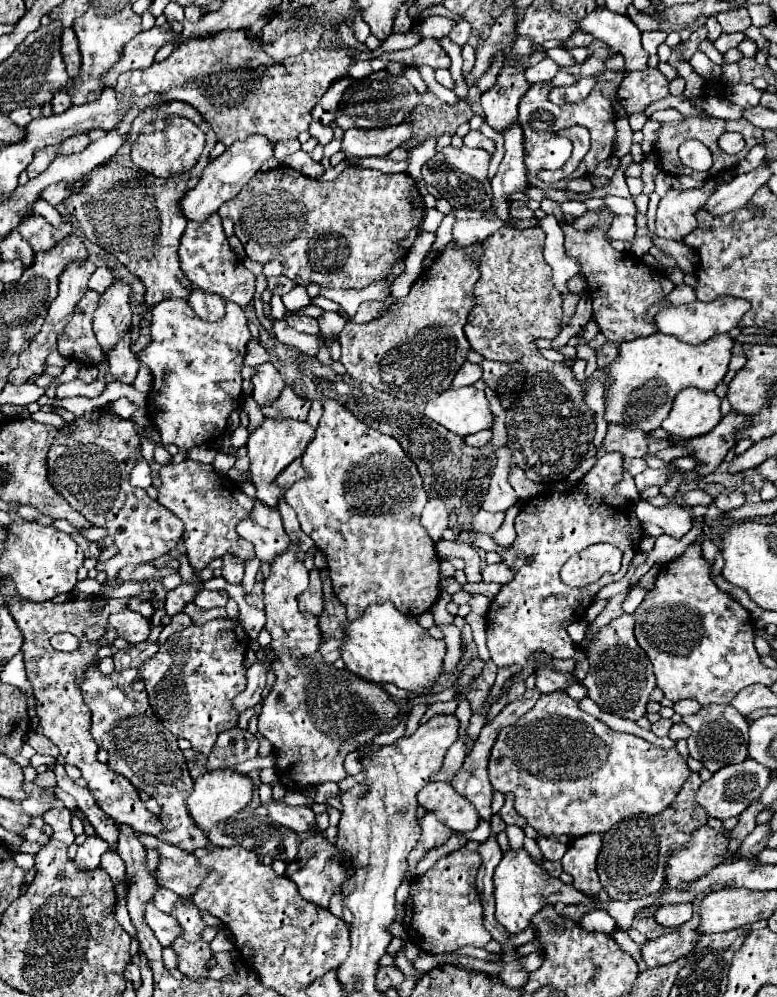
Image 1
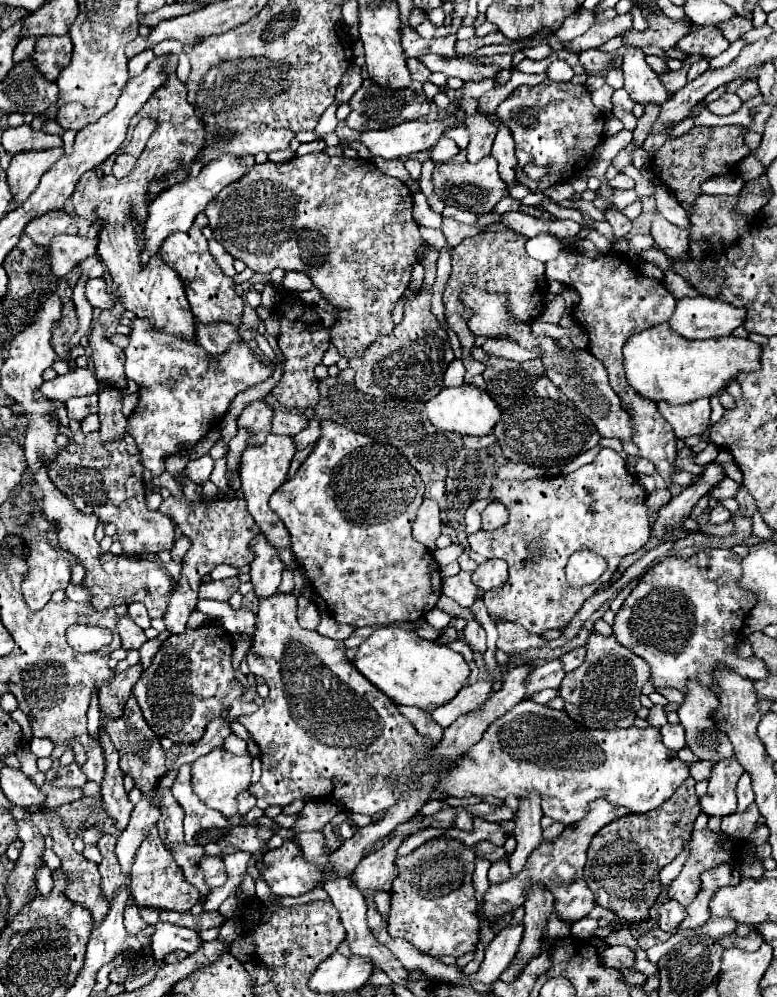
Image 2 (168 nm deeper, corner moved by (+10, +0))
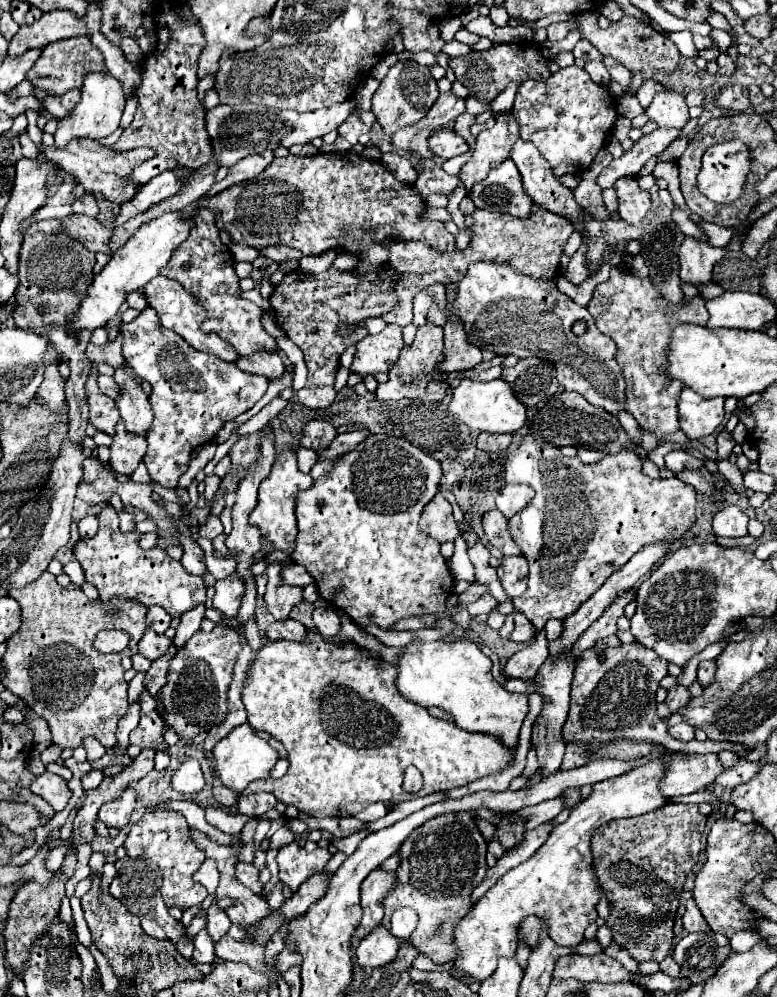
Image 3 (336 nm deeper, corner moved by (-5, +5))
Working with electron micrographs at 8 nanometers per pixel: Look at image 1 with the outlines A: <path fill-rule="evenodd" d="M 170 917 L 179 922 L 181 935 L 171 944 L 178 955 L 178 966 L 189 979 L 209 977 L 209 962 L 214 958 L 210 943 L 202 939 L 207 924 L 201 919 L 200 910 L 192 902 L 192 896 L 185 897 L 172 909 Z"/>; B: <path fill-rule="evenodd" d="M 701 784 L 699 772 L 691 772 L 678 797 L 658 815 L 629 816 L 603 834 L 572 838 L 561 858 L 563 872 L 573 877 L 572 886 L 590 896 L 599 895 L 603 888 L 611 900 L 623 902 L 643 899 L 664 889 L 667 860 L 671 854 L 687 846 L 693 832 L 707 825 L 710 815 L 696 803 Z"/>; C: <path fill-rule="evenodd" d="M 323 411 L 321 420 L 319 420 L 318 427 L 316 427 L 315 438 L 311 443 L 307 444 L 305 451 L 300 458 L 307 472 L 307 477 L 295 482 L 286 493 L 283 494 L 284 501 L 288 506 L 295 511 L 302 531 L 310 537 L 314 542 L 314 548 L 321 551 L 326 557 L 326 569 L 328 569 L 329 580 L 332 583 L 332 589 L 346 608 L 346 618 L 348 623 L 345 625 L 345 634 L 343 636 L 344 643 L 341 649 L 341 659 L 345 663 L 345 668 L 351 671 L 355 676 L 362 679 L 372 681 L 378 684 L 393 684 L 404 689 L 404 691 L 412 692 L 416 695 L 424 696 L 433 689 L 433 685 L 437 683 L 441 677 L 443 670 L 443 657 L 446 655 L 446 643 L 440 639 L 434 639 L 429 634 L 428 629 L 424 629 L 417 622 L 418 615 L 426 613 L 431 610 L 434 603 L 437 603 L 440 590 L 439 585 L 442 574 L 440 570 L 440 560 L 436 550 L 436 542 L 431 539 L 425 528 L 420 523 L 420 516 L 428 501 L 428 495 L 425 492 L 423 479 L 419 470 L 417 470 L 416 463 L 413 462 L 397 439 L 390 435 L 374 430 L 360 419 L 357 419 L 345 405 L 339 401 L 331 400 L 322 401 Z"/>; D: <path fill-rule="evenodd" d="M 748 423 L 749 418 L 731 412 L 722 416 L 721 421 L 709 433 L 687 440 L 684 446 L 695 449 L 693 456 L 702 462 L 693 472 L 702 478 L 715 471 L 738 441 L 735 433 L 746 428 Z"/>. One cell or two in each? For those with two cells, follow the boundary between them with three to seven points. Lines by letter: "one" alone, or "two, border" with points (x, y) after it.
A: one
B: two, border (602, 834), (600, 850), (595, 863), (595, 869), (602, 887)
C: two, border (415, 618), (400, 612), (389, 601), (385, 601), (371, 604), (362, 615), (348, 622)
D: one

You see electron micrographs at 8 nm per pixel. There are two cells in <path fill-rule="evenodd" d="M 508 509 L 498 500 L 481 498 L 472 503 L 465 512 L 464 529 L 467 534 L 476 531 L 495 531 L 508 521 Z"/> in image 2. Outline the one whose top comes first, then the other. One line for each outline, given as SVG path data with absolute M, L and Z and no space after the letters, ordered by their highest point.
M481 498L468 507L464 522L464 529L467 534L473 534L481 530L481 513L483 508L489 505L490 500L490 498Z
M490 500L489 505L481 513L481 530L495 531L508 521L508 509L498 500Z

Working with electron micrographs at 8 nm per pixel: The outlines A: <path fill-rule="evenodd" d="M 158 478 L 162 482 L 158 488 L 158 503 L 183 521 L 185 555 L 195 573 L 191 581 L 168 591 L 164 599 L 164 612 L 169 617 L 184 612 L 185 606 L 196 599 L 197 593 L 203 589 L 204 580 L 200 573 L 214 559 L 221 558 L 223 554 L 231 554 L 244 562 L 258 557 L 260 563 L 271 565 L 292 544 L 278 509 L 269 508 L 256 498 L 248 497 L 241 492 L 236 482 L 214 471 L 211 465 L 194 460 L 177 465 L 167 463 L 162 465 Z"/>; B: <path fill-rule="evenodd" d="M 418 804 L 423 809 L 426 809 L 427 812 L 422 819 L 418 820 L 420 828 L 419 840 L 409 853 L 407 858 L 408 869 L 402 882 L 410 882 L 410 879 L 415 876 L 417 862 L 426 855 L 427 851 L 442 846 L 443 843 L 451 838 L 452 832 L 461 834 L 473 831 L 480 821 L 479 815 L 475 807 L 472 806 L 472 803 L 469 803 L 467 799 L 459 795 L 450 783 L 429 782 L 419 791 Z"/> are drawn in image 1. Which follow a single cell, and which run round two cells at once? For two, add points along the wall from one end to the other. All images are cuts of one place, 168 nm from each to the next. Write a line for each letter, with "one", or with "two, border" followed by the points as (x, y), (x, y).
A: two, border (255, 499), (249, 514), (235, 529), (251, 544), (256, 556)
B: two, border (427, 812), (432, 812), (440, 822), (452, 831)

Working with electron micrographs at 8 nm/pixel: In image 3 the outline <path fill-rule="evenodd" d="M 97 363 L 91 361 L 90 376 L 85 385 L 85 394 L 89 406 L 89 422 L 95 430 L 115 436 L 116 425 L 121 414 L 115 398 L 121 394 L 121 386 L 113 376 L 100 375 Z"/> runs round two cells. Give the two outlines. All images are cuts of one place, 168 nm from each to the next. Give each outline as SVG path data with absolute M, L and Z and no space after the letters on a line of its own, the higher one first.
M91 361L90 376L85 385L89 406L89 422L95 430L100 430L100 432L105 432L113 437L121 414L115 399L106 396L99 388L97 378L100 374L96 364L95 361Z
M98 375L97 383L100 390L109 398L115 399L118 398L119 394L121 394L121 386L114 381L113 376Z

